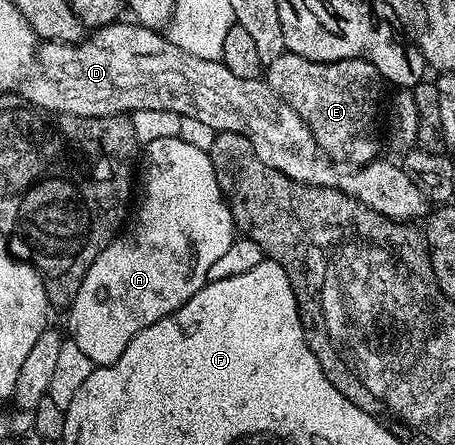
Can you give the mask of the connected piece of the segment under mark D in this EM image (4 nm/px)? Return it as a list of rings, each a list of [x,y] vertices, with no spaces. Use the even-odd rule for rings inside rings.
[[[119,19],[113,25],[106,25],[103,29],[93,30],[85,39],[71,43],[69,41],[42,41],[36,49],[36,68],[21,82],[20,93],[30,104],[47,109],[50,113],[67,113],[68,115],[76,115],[77,117],[116,117],[119,115],[133,115],[136,111],[172,111],[179,113],[183,119],[190,117],[194,121],[199,121],[202,125],[214,129],[218,133],[239,133],[244,135],[244,139],[248,139],[248,143],[252,143],[252,147],[256,151],[256,155],[260,159],[260,163],[264,163],[268,167],[272,167],[276,171],[280,171],[285,177],[290,177],[294,181],[299,181],[305,185],[323,185],[329,189],[338,189],[342,193],[346,193],[352,199],[356,199],[360,203],[364,203],[368,207],[372,207],[377,213],[382,213],[386,217],[390,217],[393,221],[404,221],[407,223],[417,222],[419,219],[425,218],[428,213],[428,202],[424,195],[420,195],[420,191],[416,188],[416,183],[412,183],[412,179],[408,179],[408,175],[402,169],[401,164],[390,161],[382,161],[383,159],[375,159],[366,162],[361,167],[351,168],[351,173],[346,169],[341,169],[338,165],[333,165],[330,161],[322,158],[320,150],[320,142],[312,135],[310,129],[297,111],[288,103],[284,103],[282,97],[277,97],[271,85],[267,85],[262,79],[240,79],[240,75],[232,75],[232,71],[228,71],[228,67],[224,67],[221,61],[209,61],[208,59],[196,59],[196,55],[188,55],[188,51],[184,51],[180,47],[176,47],[167,39],[159,30],[149,29],[137,23],[131,23],[129,20]]]

